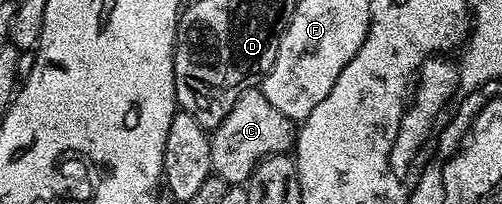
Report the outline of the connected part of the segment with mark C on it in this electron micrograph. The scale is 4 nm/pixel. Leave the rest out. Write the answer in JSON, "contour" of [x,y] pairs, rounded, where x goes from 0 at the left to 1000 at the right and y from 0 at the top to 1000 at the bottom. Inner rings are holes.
{"contour":[[[518,426],[492,436],[468,500],[468,520],[434,627],[422,632],[416,711],[420,716],[420,794],[430,858],[442,863],[458,912],[494,907],[512,799],[536,765],[558,765],[574,750],[588,706],[586,593],[558,554],[526,471]]]}

